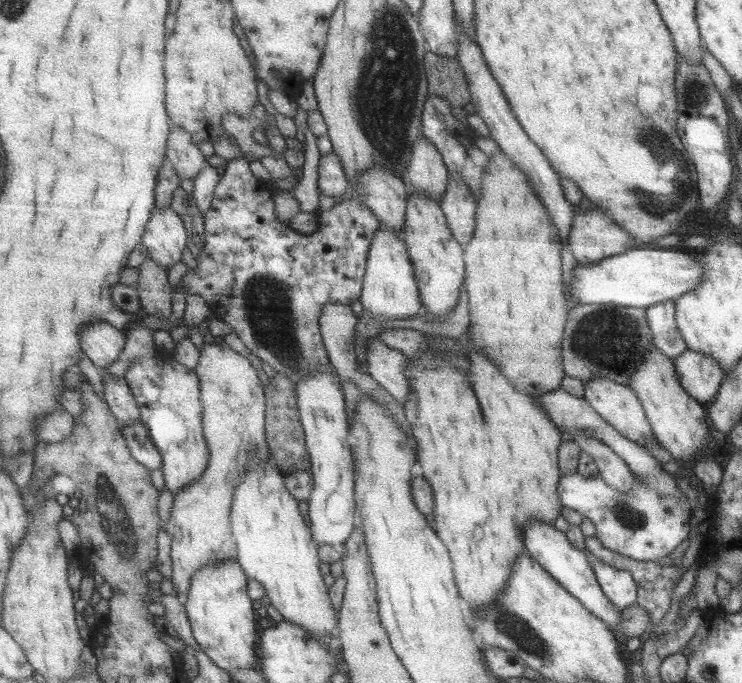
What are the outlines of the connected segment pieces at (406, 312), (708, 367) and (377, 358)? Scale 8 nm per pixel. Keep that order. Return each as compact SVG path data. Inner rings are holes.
M386 224L378 226L378 234L370 242L368 270L364 278L361 299L362 307L375 315L404 320L423 312L418 283L414 278L414 267L410 262L404 237L394 235Z
M686 349L674 359L682 388L700 403L713 401L726 373L722 367L698 350Z
M371 338L366 349L366 367L374 380L404 406L411 393L411 382L404 373L410 360L394 349L378 338Z

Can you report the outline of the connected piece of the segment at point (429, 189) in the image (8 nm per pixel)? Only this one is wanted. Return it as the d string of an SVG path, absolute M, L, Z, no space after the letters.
M421 135L414 145L408 168L401 178L409 192L427 194L436 202L443 199L449 183L448 169L442 155L425 136Z

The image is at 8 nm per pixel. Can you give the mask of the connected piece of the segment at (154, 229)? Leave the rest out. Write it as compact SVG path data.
M170 206L157 207L149 224L144 244L152 259L166 269L172 270L178 262L182 263L188 250L190 238L184 218Z

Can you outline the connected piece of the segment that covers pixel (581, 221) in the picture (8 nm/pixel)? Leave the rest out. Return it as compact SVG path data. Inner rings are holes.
M576 206L568 246L580 265L588 265L637 248L638 242L603 210L580 213Z

